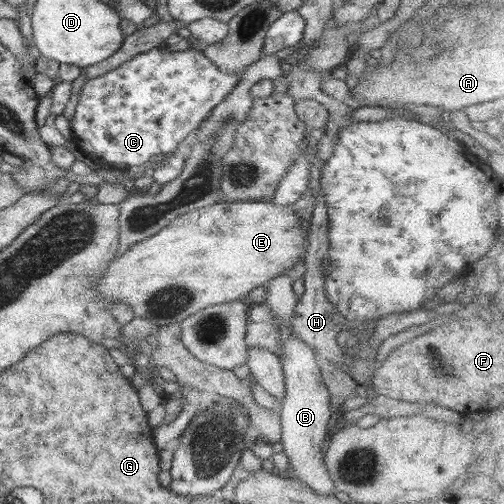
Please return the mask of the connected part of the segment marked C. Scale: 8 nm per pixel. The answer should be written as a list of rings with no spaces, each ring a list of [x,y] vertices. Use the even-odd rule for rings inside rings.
[[[156,47],[137,54],[118,68],[110,69],[104,76],[84,82],[72,119],[75,146],[80,152],[87,152],[88,158],[106,167],[118,168],[121,172],[128,172],[131,166],[148,165],[162,153],[168,156],[177,151],[180,142],[236,88],[240,73],[226,73],[218,69],[199,48],[170,51]]]

